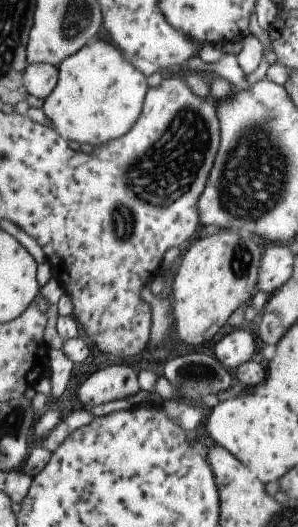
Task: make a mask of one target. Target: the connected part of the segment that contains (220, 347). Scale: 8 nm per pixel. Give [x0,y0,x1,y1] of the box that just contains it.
[213,329,256,372]

